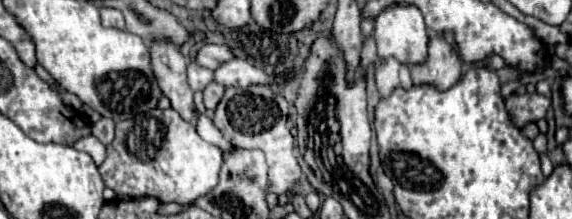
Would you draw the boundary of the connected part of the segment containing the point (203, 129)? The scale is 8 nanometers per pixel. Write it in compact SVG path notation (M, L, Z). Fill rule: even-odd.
M198 113L196 130L201 138L213 145L218 146L223 152L224 157L227 156L227 151L230 147L230 144L225 140L225 138L223 138L223 135L214 126L211 119L204 118L203 115Z

